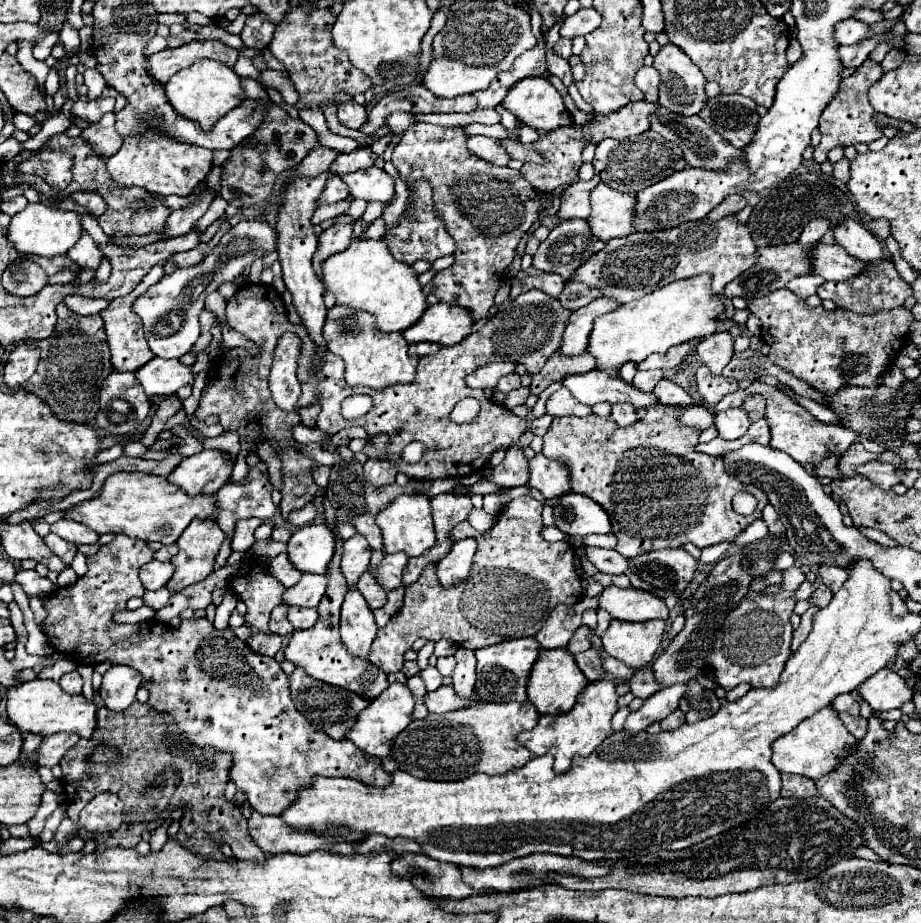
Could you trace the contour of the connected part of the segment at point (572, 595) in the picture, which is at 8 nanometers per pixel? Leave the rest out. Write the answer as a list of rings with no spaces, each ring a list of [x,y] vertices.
[[[532,496],[514,498],[488,532],[478,532],[474,566],[462,584],[446,590],[436,580],[434,566],[426,566],[420,578],[406,586],[404,606],[378,630],[370,662],[382,672],[398,672],[404,652],[418,638],[446,638],[456,644],[464,642],[466,650],[478,650],[512,638],[536,636],[554,606],[576,604],[584,594],[582,578],[572,568],[570,542],[546,542],[542,530],[542,502]]]

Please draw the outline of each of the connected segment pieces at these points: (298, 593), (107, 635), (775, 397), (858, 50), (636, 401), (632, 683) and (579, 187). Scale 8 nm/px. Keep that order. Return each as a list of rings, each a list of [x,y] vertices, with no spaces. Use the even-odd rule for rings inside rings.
[[[304,574],[302,582],[288,588],[284,594],[284,604],[290,606],[310,606],[316,608],[322,600],[322,594],[326,592],[328,578],[322,574]]]
[[[116,534],[116,538],[100,546],[96,556],[88,558],[88,572],[76,580],[76,584],[58,588],[44,598],[44,610],[48,612],[42,622],[42,632],[56,654],[74,664],[100,664],[108,660],[110,664],[126,664],[142,674],[142,686],[150,692],[148,704],[164,714],[170,714],[188,738],[188,744],[204,748],[212,746],[220,752],[232,754],[232,766],[228,770],[230,782],[236,784],[246,794],[246,800],[260,814],[280,814],[290,802],[300,786],[306,786],[314,774],[320,776],[346,776],[372,786],[386,786],[390,774],[382,772],[378,758],[366,758],[358,746],[350,740],[336,742],[324,732],[312,730],[310,722],[298,712],[290,698],[288,678],[280,664],[264,654],[254,654],[246,642],[238,640],[230,628],[216,630],[208,618],[182,620],[180,628],[172,628],[166,622],[138,622],[138,624],[118,624],[114,614],[126,610],[126,602],[132,596],[142,596],[146,590],[138,578],[140,566],[154,560],[154,550],[140,538],[130,538]]]
[[[754,382],[746,389],[738,389],[728,396],[724,396],[716,406],[714,406],[714,412],[722,412],[722,410],[728,410],[732,406],[740,406],[748,396],[754,394],[762,394],[766,398],[766,420],[770,424],[770,432],[772,432],[772,440],[770,440],[770,446],[776,448],[776,450],[782,450],[786,454],[790,454],[796,462],[800,464],[806,464],[806,462],[812,462],[812,464],[818,464],[822,462],[822,458],[826,458],[826,454],[838,454],[844,456],[848,446],[859,440],[863,443],[863,446],[867,451],[881,454],[886,451],[882,446],[876,442],[868,440],[864,434],[858,434],[854,430],[848,430],[844,426],[836,426],[836,424],[826,424],[826,422],[820,422],[816,420],[804,406],[800,406],[798,402],[794,402],[790,396],[786,396],[784,392],[780,392],[778,388],[774,386],[768,386],[764,382]]]
[[[884,34],[866,38],[866,40],[852,44],[852,46],[840,46],[838,56],[842,56],[842,66],[844,68],[858,68],[870,56],[870,52],[876,48],[878,40],[882,40],[882,38],[884,38]]]
[[[586,372],[578,376],[566,376],[562,384],[574,394],[574,398],[582,404],[594,406],[598,402],[608,404],[630,404],[636,410],[658,406],[660,402],[654,398],[654,392],[638,390],[632,384],[622,382],[620,378],[610,378],[604,372]]]
[[[638,670],[638,672],[634,672],[632,674],[632,678],[630,680],[626,680],[626,684],[630,686],[630,692],[634,694],[634,696],[638,696],[638,698],[648,698],[648,696],[652,696],[654,692],[658,692],[658,684],[656,684],[656,680],[654,680],[654,674],[652,674],[652,670]]]
[[[594,176],[588,182],[574,182],[568,188],[564,188],[562,196],[560,196],[560,218],[588,218],[590,216],[590,192],[596,188],[596,184],[600,184],[600,176]]]

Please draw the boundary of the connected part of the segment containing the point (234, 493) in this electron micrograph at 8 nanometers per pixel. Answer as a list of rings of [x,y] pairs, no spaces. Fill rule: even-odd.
[[[266,466],[250,468],[246,484],[226,482],[216,494],[216,524],[224,530],[228,538],[234,536],[234,526],[238,520],[256,516],[260,520],[270,520],[276,506],[270,500],[270,482]]]

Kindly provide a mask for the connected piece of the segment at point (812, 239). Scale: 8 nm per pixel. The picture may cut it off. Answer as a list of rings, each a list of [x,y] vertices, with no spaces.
[[[812,220],[812,222],[808,222],[806,228],[802,230],[798,242],[804,244],[804,246],[806,246],[806,244],[816,244],[816,242],[820,242],[820,238],[828,232],[828,228],[830,228],[830,222],[828,222],[828,220]]]

